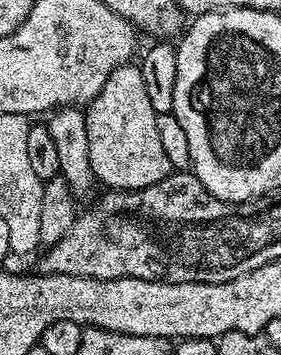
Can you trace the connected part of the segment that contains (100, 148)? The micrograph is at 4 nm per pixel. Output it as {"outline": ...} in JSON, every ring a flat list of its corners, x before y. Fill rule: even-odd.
{"outline":[[129,62,118,66,106,78,106,86,91,102,86,105,84,121,86,122,86,138,90,138,90,166,93,177,100,180,112,190,127,190,129,188,145,188,154,186,154,182,162,182,173,171,170,158,166,158,162,150,162,141,158,139,157,112,150,106,150,97,146,95,146,82,142,78,139,67]]}

